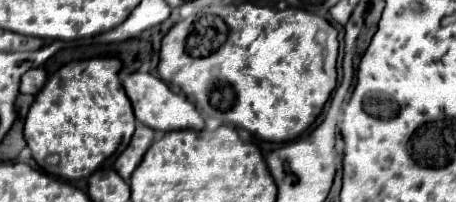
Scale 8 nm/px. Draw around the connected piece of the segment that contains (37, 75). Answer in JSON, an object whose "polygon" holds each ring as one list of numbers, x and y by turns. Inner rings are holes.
{"polygon":[[30,69,24,73,22,83,20,83,20,93,30,93,36,95,46,83,46,71,44,69]]}

